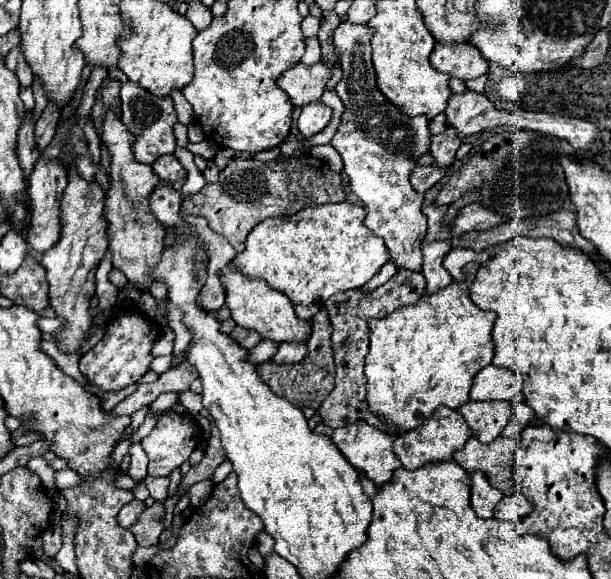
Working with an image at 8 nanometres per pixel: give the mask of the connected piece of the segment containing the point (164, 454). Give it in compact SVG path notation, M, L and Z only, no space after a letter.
M166 412L158 418L154 430L140 440L148 456L148 474L150 476L170 476L180 468L192 450L196 450L202 438L202 430L196 420Z

